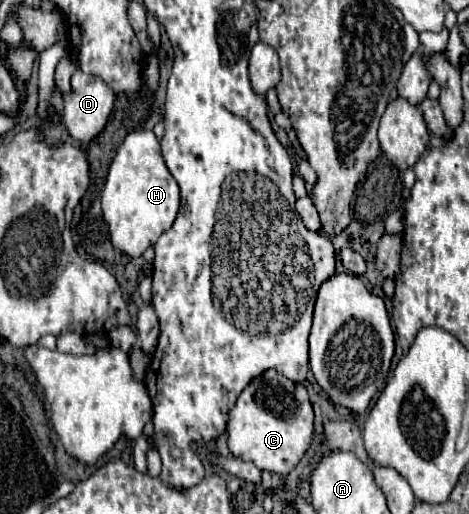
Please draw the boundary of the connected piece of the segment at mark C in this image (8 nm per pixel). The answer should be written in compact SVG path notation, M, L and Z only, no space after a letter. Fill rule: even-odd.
M275 369L253 379L229 411L227 435L231 453L265 471L289 475L307 453L313 433L313 407L305 385L285 379Z

